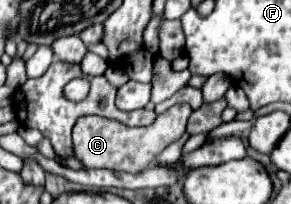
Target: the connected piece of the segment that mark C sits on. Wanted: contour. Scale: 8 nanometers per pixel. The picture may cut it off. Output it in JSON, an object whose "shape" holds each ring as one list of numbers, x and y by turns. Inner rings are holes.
{"shape":[[174,105,166,113,158,115,158,119,148,127,126,127,118,121,108,121,102,117,84,117,74,125,72,131,72,149,74,157,86,169,112,169,126,173,140,173,146,169,156,155,160,155,172,141,176,141,184,131,188,117,192,113,190,105]]}

